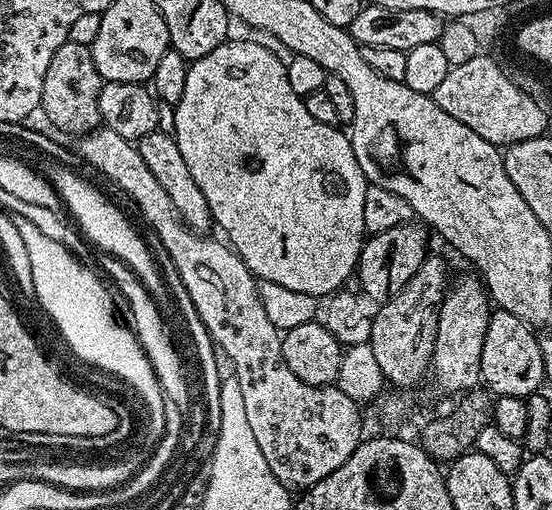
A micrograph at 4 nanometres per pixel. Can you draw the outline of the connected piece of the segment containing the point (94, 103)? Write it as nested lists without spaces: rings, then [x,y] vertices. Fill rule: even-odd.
[[[68,40],[61,50],[57,50],[57,54],[53,54],[53,62],[49,62],[49,70],[45,70],[41,112],[47,115],[53,127],[63,132],[91,133],[101,124],[99,95],[104,82],[93,62],[90,47]]]

